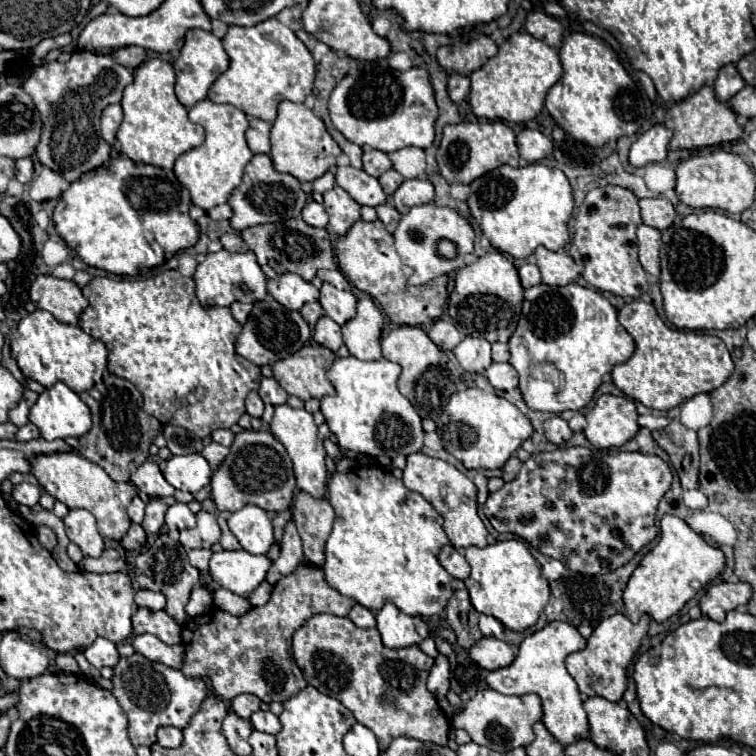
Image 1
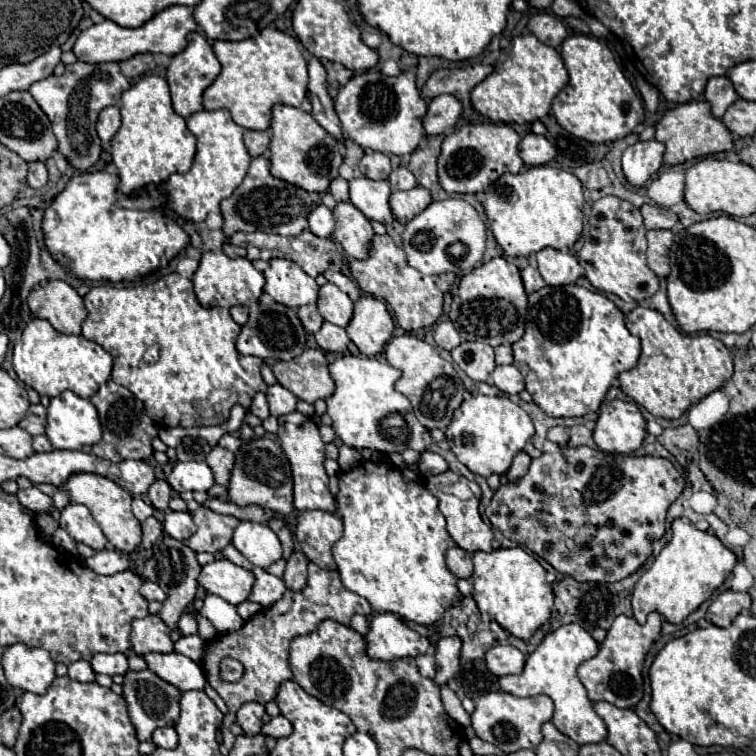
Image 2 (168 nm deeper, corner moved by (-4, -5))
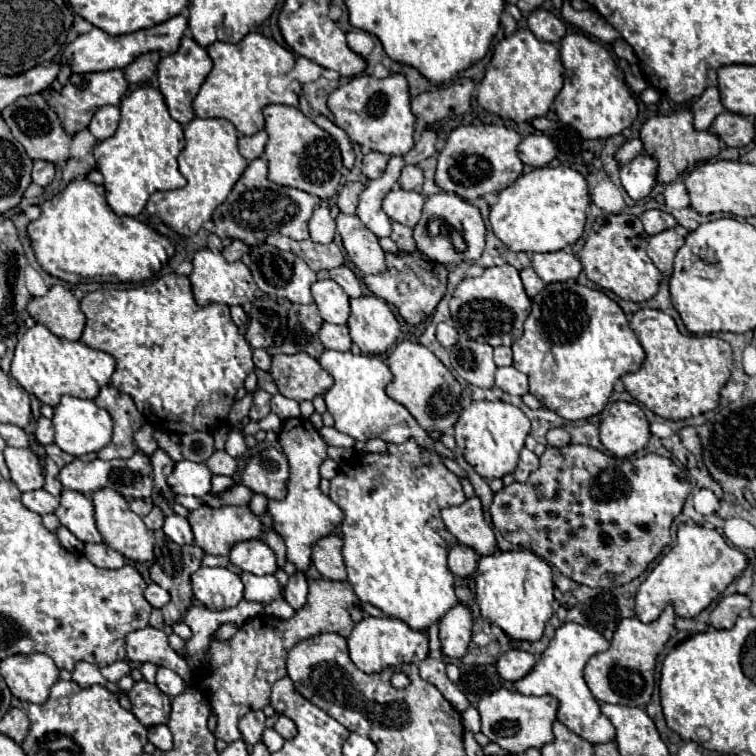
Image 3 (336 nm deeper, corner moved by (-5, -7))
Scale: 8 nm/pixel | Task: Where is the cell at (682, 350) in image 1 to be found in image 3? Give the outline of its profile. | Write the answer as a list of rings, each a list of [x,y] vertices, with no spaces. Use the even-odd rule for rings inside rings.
[[[638,310],[630,322],[638,336],[646,360],[638,372],[624,374],[622,382],[632,398],[666,420],[682,420],[714,410],[720,390],[730,378],[734,366],[732,348],[716,336],[686,336],[678,330],[672,316],[660,310]]]

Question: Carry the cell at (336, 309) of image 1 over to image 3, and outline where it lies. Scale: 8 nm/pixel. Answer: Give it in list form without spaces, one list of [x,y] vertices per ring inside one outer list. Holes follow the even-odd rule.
[[[318,280],[312,284],[312,296],[320,316],[330,324],[346,324],[350,318],[350,304],[344,290],[334,280]]]

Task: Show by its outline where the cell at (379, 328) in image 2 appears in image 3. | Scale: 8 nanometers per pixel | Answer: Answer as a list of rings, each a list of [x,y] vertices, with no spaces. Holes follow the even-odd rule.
[[[360,296],[350,300],[348,328],[352,342],[364,354],[386,352],[402,334],[388,302],[376,296]]]

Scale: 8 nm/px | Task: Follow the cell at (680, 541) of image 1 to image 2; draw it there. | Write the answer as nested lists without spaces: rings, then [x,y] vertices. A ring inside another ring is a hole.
[[[687,518],[673,520],[671,530],[673,536],[669,544],[659,552],[659,556],[635,584],[631,604],[633,618],[639,624],[645,622],[649,612],[659,612],[671,624],[683,622],[693,610],[711,598],[711,594],[725,582],[737,562],[735,554],[725,548],[717,536],[697,530]]]

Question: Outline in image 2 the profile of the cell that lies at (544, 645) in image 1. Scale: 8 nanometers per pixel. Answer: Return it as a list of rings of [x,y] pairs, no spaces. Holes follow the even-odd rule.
[[[579,624],[561,626],[555,632],[549,632],[545,636],[545,640],[529,654],[521,674],[501,676],[499,686],[503,692],[519,696],[519,698],[537,696],[537,694],[549,696],[555,704],[555,716],[551,722],[555,724],[555,728],[561,734],[567,734],[579,746],[601,742],[607,736],[605,722],[593,710],[593,702],[587,698],[587,690],[581,684],[581,680],[577,678],[577,666],[581,662],[593,658],[597,654],[597,650],[599,650],[597,642]]]

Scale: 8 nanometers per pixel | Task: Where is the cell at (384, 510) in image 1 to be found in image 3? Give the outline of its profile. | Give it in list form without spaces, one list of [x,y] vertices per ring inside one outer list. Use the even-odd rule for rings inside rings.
[[[416,440],[388,444],[386,454],[356,454],[338,468],[338,474],[330,480],[328,496],[344,512],[342,554],[348,566],[348,582],[358,600],[376,606],[384,616],[404,620],[412,630],[426,630],[440,622],[458,602],[454,594],[454,574],[446,564],[446,556],[458,540],[446,530],[440,510],[466,500],[460,478],[444,466],[442,456],[418,446]]]

